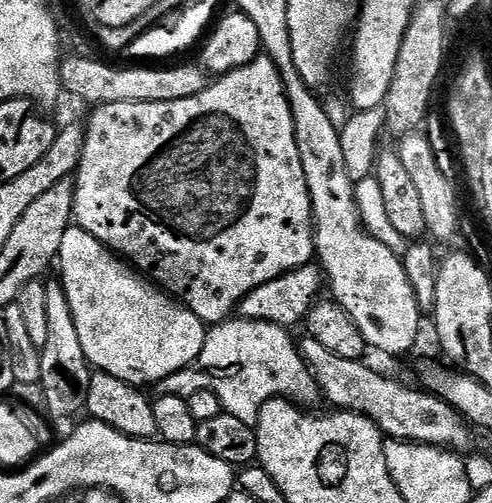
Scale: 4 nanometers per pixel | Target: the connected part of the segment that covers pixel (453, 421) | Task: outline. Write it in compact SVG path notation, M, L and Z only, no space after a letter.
M300 339L298 346L307 363L307 369L315 377L315 384L322 397L333 403L331 405L336 409L363 413L382 430L384 437L395 442L433 444L436 448L445 448L460 454L472 451L472 425L459 415L452 404L446 404L439 396L432 396L430 392L418 387L410 388L399 380L390 380L389 377L366 368L363 360L337 358L337 354L325 350L325 346L321 346L321 342L316 340Z

